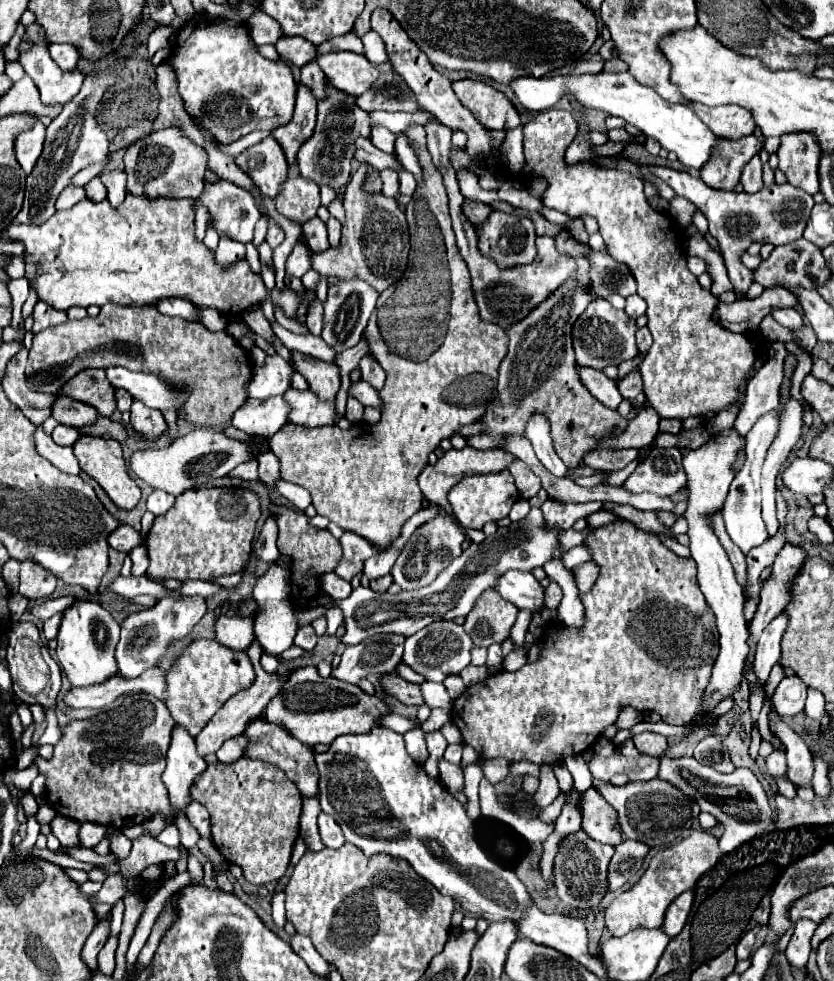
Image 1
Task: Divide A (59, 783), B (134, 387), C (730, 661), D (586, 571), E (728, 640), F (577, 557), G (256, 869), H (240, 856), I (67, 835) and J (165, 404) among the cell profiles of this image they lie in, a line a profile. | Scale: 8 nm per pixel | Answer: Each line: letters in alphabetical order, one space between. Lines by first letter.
A
B J
C E
D
F
G H
I

